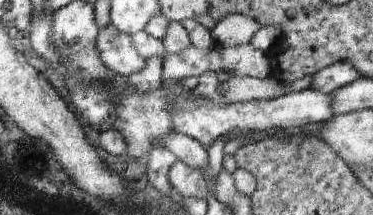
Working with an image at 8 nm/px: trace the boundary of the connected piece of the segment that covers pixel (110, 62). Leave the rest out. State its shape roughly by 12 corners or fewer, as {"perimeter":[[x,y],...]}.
{"perimeter":[[110,23],[99,29],[95,49],[109,71],[125,77],[146,60],[132,36]]}

